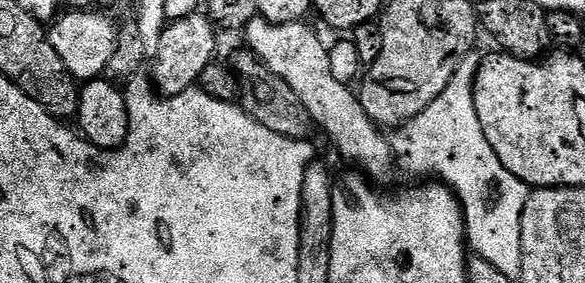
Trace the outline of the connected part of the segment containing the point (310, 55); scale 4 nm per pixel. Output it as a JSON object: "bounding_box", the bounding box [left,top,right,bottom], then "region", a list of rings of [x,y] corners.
{"bounding_box":[245,17,396,184],"region":[[[257,17],[245,27],[245,46],[264,66],[272,69],[276,77],[288,81],[288,89],[300,97],[300,105],[304,105],[310,114],[313,126],[317,130],[319,127],[330,138],[331,145],[348,162],[355,163],[359,167],[355,168],[369,176],[375,184],[388,182],[396,172],[394,150],[390,148],[389,138],[375,127],[368,113],[364,113],[361,98],[355,92],[353,95],[347,84],[332,77],[330,47],[322,44],[321,37],[306,26],[305,22],[269,23]]]}

